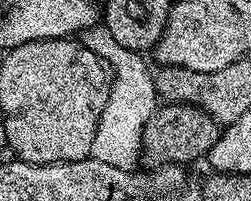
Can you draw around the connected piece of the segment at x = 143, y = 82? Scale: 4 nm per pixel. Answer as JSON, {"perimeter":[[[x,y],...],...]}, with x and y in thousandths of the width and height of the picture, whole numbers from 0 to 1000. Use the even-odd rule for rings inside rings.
{"perimeter":[[[422,129],[343,139],[323,169],[323,214],[367,239],[402,284],[450,383],[434,507],[418,507],[418,547],[394,592],[359,791],[434,806],[482,836],[506,786],[522,786],[530,706],[546,726],[546,697],[570,697],[578,607],[625,532],[618,388],[606,343],[586,343],[586,318],[570,303],[582,294],[550,259],[498,249],[498,229],[482,229],[482,209],[466,209],[466,189],[434,169]]]}

